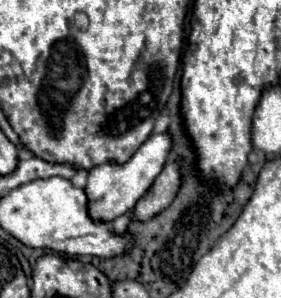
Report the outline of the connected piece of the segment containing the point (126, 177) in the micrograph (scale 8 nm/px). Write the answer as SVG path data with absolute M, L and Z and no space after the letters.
M168 132L162 134L152 134L134 154L128 162L116 164L116 162L106 162L100 166L94 166L88 172L88 184L86 184L86 194L90 200L90 214L96 220L114 220L116 216L124 214L126 210L134 208L136 202L146 194L146 190L152 186L156 176L162 172L164 162L168 158L168 152L172 148L172 136Z

